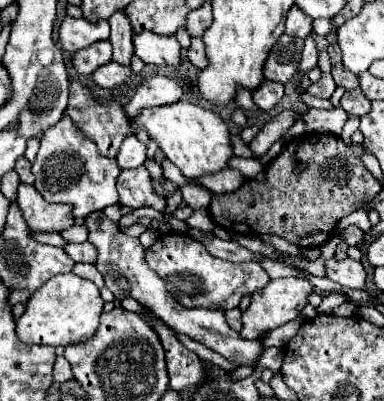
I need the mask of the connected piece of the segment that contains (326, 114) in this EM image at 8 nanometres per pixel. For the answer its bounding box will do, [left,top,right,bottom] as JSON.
[303,108,349,136]

